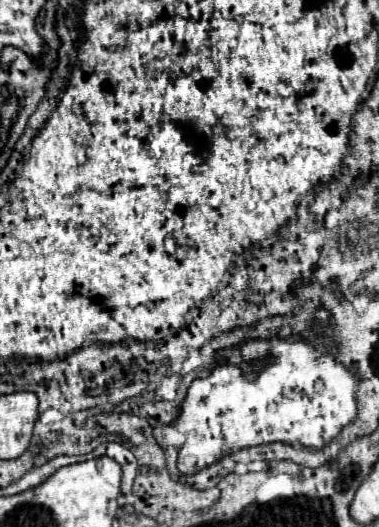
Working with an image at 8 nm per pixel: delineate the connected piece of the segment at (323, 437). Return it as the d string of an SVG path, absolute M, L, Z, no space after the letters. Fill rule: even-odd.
M271 339L255 347L225 351L227 363L213 369L209 377L195 379L183 401L175 429L187 435L179 451L179 471L195 473L209 463L243 447L283 441L321 449L355 419L357 375L299 339ZM251 349L251 355L245 351ZM245 361L267 361L269 365L251 383L241 371ZM191 459L197 463L191 465Z

